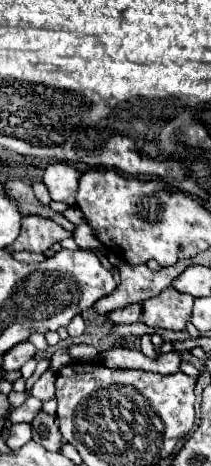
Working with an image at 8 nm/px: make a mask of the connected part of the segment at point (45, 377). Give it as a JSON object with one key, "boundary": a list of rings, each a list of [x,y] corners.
{"boundary":[[[52,369],[44,371],[42,377],[32,385],[30,395],[34,395],[34,397],[40,399],[40,401],[50,401],[50,399],[54,399],[54,397],[56,397],[56,393],[54,393],[54,379],[56,379],[56,373],[54,373]]]}

